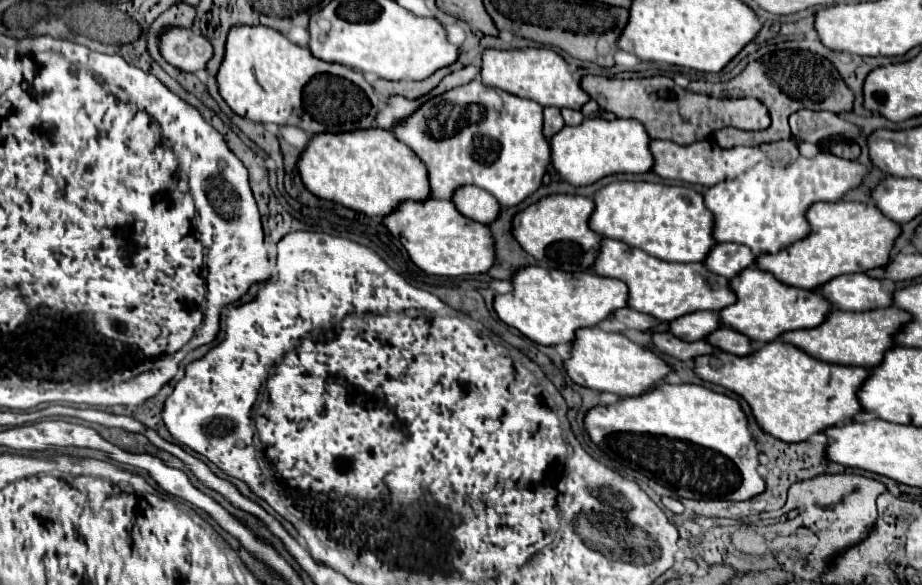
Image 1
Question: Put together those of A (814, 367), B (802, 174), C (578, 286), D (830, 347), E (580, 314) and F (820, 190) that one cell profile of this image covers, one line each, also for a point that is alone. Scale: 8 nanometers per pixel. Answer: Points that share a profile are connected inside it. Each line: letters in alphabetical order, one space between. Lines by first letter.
A
B F
C E
D

